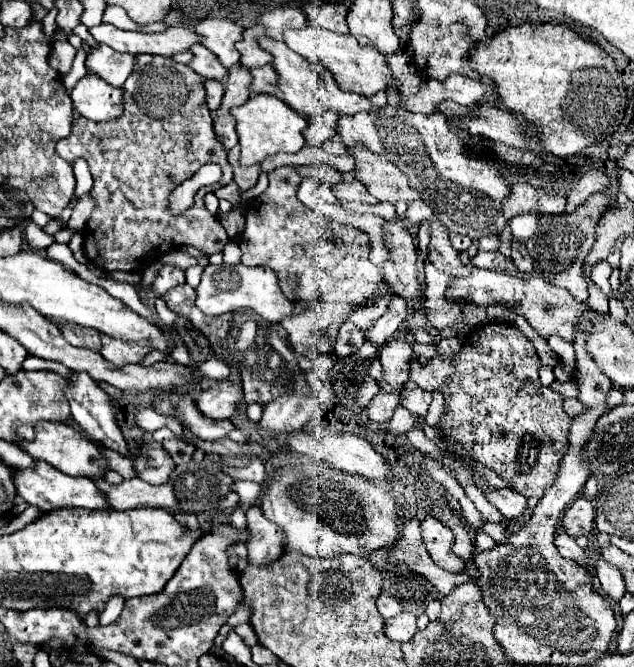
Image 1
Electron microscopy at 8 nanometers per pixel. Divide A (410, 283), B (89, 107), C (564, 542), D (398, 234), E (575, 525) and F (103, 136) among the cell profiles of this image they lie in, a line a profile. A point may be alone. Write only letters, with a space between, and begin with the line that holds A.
A D
B
C
E
F

